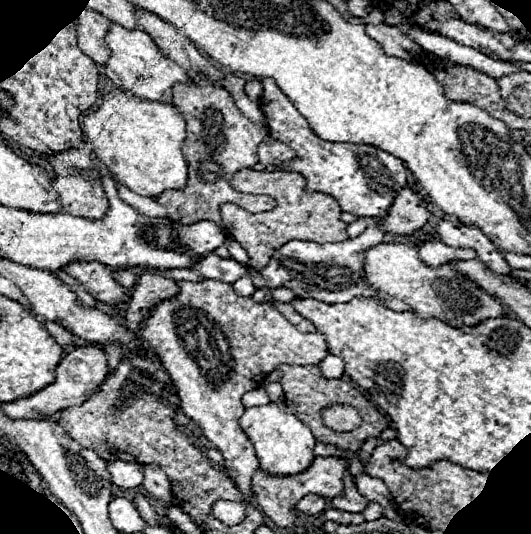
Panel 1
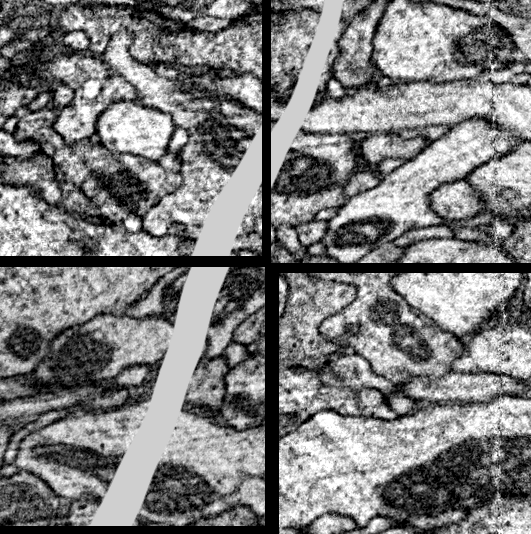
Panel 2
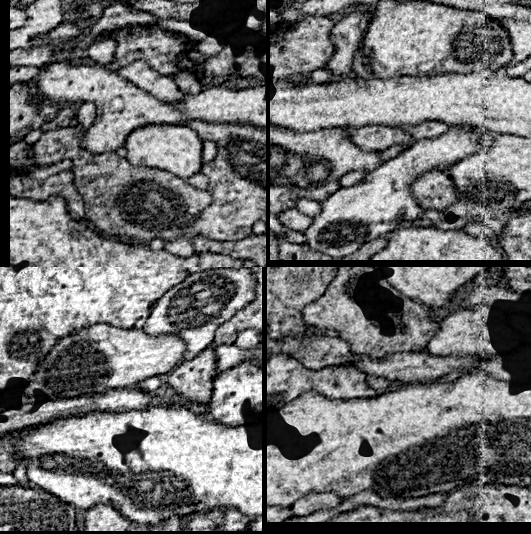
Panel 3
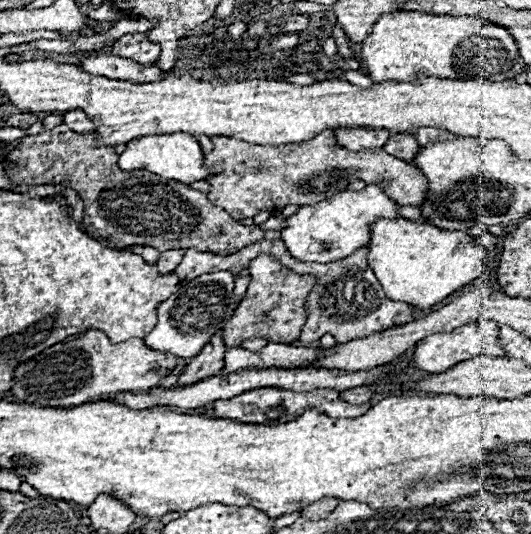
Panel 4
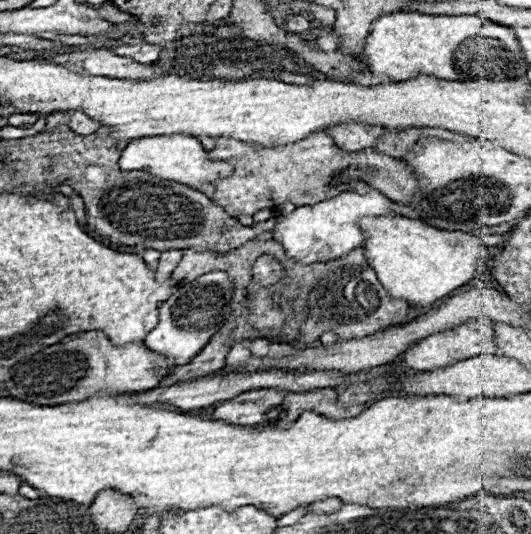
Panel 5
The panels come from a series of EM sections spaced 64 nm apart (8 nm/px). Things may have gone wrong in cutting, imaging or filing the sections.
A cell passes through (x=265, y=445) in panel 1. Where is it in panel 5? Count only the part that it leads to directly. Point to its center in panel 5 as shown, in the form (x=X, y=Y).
(x=184, y=160)

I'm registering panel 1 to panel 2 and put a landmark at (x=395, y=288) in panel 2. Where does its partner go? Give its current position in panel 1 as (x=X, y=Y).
(x=189, y=189)

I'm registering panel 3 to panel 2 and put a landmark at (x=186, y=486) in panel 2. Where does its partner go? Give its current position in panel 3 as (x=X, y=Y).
(x=170, y=487)

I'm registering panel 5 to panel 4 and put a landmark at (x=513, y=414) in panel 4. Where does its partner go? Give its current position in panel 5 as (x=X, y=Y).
(x=513, y=414)

